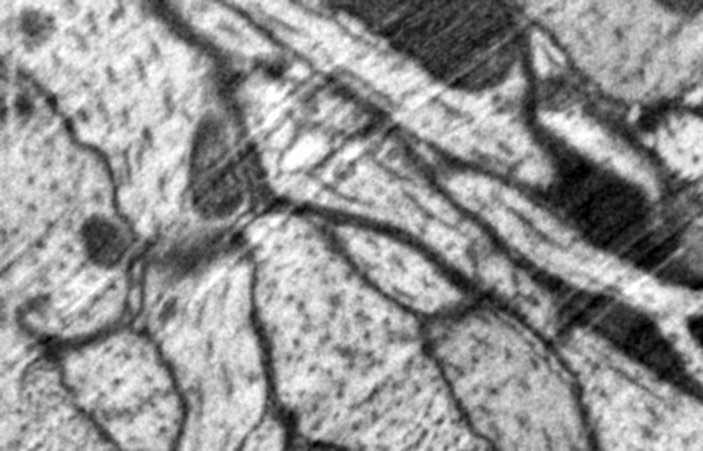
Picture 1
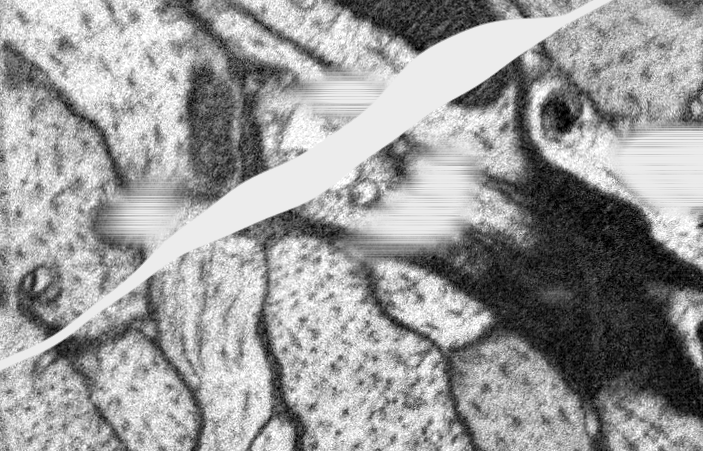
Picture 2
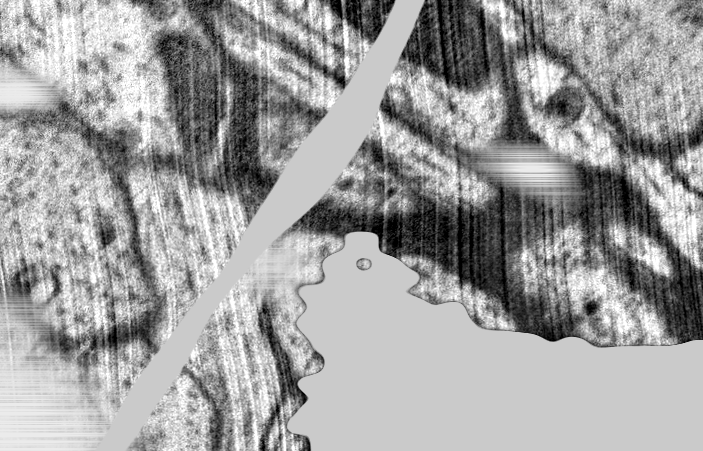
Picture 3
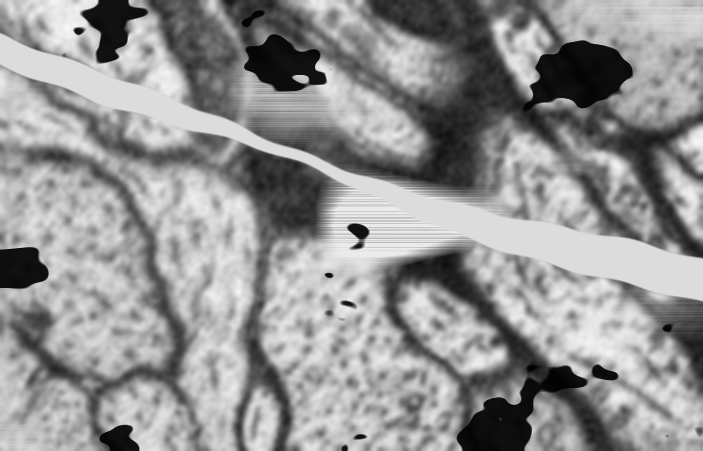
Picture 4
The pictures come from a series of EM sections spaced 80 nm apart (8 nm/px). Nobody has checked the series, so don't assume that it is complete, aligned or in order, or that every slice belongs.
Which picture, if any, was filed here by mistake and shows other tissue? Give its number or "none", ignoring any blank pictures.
none

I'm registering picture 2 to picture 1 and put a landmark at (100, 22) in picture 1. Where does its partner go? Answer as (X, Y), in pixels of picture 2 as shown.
(88, 0)

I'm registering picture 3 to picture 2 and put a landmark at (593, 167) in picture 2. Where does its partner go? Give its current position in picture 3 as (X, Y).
(596, 157)

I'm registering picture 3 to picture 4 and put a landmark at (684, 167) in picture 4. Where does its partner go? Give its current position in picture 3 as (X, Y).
(691, 196)

